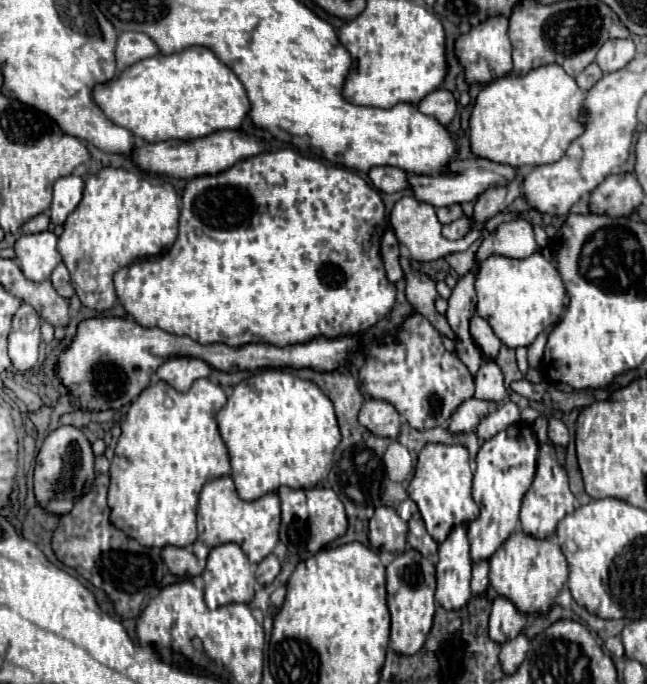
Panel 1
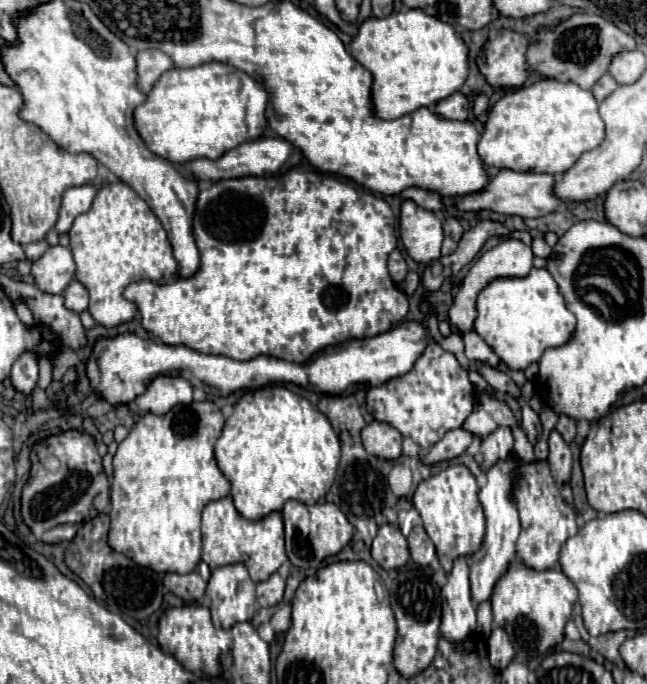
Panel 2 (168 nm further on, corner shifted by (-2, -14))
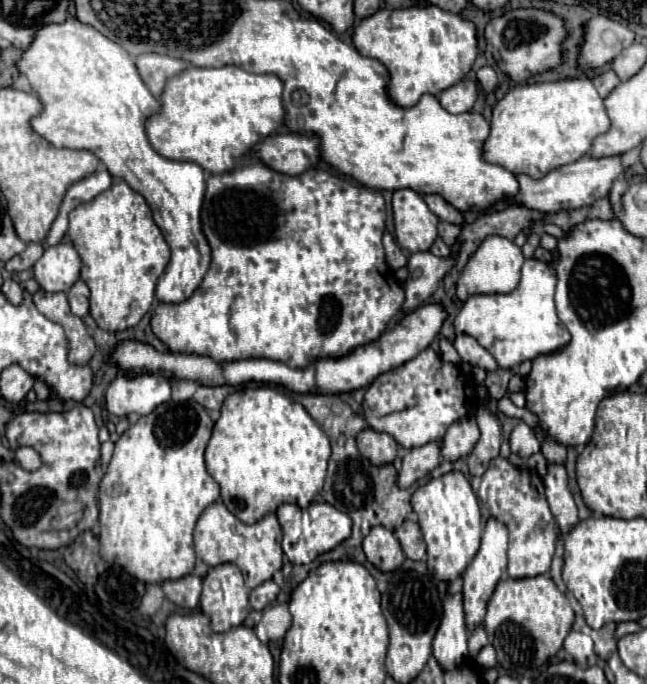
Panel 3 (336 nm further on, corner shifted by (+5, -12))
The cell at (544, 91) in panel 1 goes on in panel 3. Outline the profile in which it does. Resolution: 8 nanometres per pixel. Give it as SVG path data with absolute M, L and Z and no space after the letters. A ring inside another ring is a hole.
M571 78L561 82L535 82L509 90L495 106L491 114L491 134L483 144L483 160L499 164L513 174L527 174L541 178L547 172L571 164L589 152L591 142L609 130L609 118L603 106L603 98L597 94L593 82L585 78Z

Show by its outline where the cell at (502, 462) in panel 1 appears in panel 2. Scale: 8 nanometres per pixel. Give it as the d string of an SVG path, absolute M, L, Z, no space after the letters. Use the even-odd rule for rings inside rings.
M510 456L500 460L496 466L488 470L488 484L480 490L480 502L486 516L486 536L478 552L470 556L470 586L472 586L472 600L474 604L482 604L490 600L494 584L502 574L506 574L508 566L516 560L516 540L520 534L520 520L518 510L512 502L512 488L514 488L514 472L518 464Z

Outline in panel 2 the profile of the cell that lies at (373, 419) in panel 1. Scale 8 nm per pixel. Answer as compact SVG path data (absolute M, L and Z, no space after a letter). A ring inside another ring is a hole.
M372 422L362 430L362 444L366 452L384 458L384 460L398 460L402 452L402 434L382 422Z

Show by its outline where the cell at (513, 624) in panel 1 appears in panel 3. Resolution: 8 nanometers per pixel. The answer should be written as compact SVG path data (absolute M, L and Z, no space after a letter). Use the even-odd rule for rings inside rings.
M491 644L481 648L481 652L477 654L477 664L481 668L493 668L497 664L497 652L495 652L495 648Z

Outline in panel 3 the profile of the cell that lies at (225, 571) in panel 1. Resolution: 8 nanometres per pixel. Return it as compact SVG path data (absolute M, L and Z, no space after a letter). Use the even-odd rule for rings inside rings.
M223 564L209 570L203 578L201 610L211 618L215 632L227 632L233 626L243 624L249 614L247 586L243 574L235 564Z

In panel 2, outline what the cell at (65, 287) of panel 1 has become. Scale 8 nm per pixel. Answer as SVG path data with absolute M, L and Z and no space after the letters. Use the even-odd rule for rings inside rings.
M74 280L66 292L64 292L64 298L66 298L66 306L72 310L72 312L84 312L88 308L88 290L82 282Z

